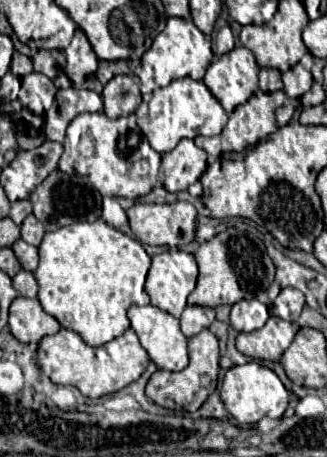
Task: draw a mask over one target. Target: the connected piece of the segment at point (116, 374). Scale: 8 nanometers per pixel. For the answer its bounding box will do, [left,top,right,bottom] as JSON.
[38,328,150,398]

